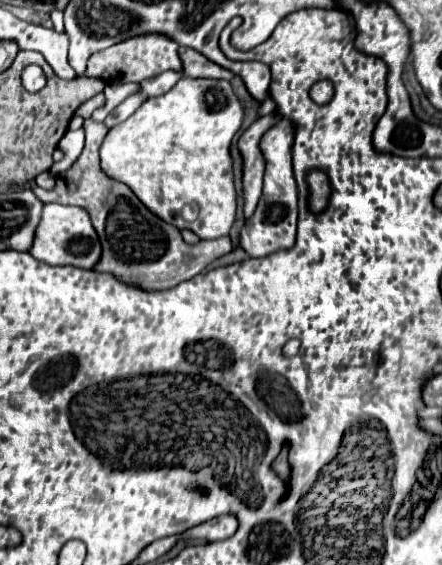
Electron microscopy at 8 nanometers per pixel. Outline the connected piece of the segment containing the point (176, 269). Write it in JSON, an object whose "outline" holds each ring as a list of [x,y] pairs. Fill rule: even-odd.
{"outline":[[[99,93],[77,108],[77,114],[87,119],[83,124],[85,128],[83,154],[67,172],[57,176],[53,190],[43,190],[39,186],[33,186],[33,192],[37,198],[41,198],[43,204],[49,202],[71,204],[71,206],[81,206],[89,212],[101,242],[101,258],[93,266],[93,270],[113,274],[121,282],[139,286],[141,290],[147,292],[173,288],[203,272],[213,260],[221,258],[223,254],[229,254],[233,250],[233,242],[229,236],[223,236],[219,240],[209,240],[209,242],[201,240],[199,244],[189,246],[181,238],[181,232],[175,226],[161,222],[153,212],[149,212],[141,204],[141,200],[135,194],[131,194],[127,186],[121,186],[121,182],[113,182],[109,180],[109,176],[103,174],[99,166],[99,148],[107,134],[107,126],[103,122],[93,122],[87,117],[91,117],[94,110],[104,104],[105,96]]]}

